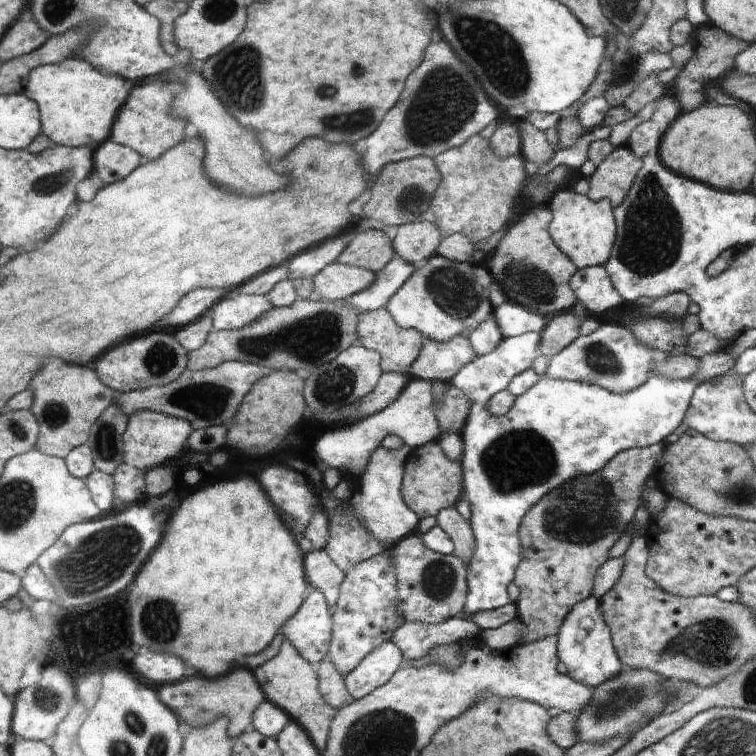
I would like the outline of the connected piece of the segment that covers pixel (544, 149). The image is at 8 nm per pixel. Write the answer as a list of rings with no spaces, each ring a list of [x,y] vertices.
[[[526,119],[518,122],[521,138],[521,152],[526,155],[527,160],[536,165],[548,162],[554,152],[554,147],[548,142],[545,131],[542,131]]]

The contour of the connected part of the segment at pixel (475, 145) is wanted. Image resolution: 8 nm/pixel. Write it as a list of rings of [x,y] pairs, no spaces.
[[[474,134],[462,146],[445,150],[433,160],[441,171],[442,180],[430,200],[430,210],[419,220],[434,222],[446,237],[462,233],[472,240],[482,240],[500,230],[510,218],[514,200],[526,182],[524,160],[518,154],[510,158],[498,158],[490,148],[490,141],[479,134]]]

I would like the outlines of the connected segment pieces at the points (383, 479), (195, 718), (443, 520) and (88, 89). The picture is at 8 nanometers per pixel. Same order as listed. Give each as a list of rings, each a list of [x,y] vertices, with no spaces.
[[[405,443],[400,449],[390,450],[382,445],[374,448],[374,452],[371,452],[370,458],[368,458],[366,470],[359,475],[360,488],[351,494],[352,502],[354,502],[354,506],[356,506],[356,516],[362,518],[362,524],[364,524],[364,526],[370,530],[370,534],[374,534],[374,538],[378,538],[382,544],[390,544],[390,542],[395,544],[401,538],[420,530],[423,525],[423,520],[420,519],[420,516],[404,504],[403,495],[400,490],[403,478],[403,468],[407,459],[410,457],[411,452],[412,448]]]
[[[236,670],[228,678],[224,678],[224,676],[212,678],[212,680],[210,678],[192,678],[186,682],[164,686],[160,690],[160,694],[162,694],[162,700],[172,710],[178,712],[178,716],[182,718],[182,722],[187,723],[188,727],[190,724],[194,728],[206,726],[220,716],[230,718],[229,736],[232,738],[240,736],[252,726],[254,710],[264,703],[264,694],[248,670]]]
[[[456,507],[443,508],[435,517],[437,518],[437,525],[453,539],[456,548],[454,555],[468,566],[472,556],[474,556],[477,541],[469,522],[462,518]]]
[[[74,56],[34,69],[26,94],[41,106],[43,134],[58,145],[97,148],[112,137],[117,118],[129,101],[132,90],[126,86],[132,88],[122,76],[102,74],[93,63]]]

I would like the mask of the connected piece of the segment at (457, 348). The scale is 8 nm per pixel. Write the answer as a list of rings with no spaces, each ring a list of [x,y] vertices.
[[[462,334],[448,342],[426,340],[420,356],[412,365],[410,377],[449,384],[453,376],[476,357],[469,338]]]

